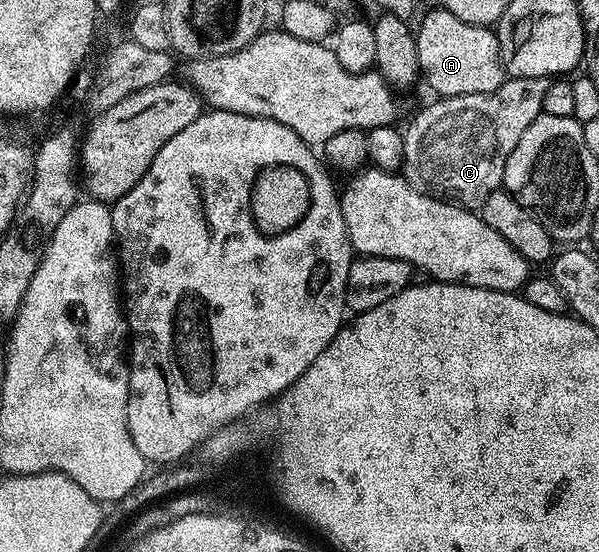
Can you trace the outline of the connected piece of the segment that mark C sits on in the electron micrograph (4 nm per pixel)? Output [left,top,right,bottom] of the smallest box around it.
[403,76,549,206]

